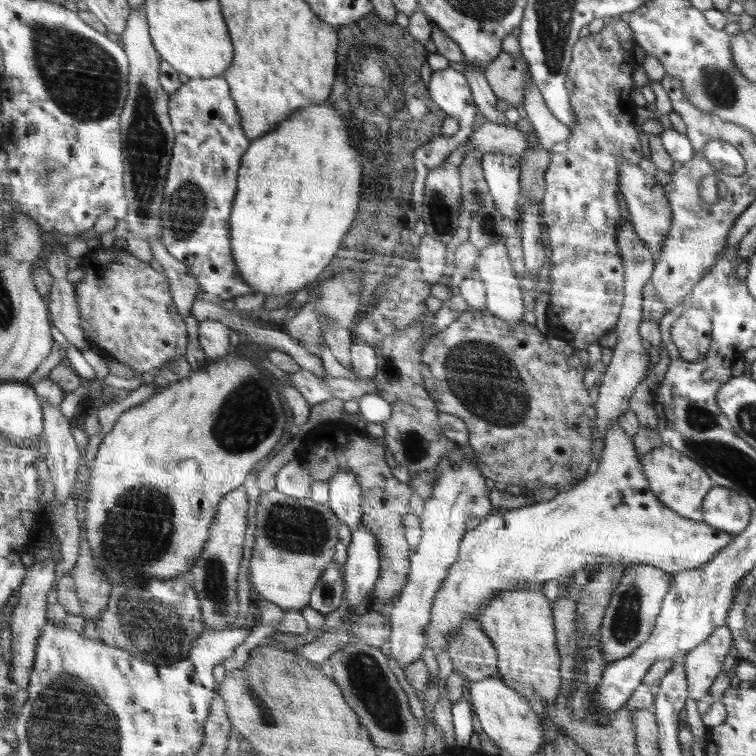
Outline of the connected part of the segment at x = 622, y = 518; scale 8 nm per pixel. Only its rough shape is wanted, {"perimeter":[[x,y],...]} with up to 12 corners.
{"perimeter":[[618,422],[550,501],[481,518],[424,631],[600,565],[675,578],[734,536],[652,492]]}

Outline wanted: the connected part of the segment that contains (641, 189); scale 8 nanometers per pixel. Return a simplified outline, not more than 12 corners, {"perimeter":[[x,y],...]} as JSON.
{"perimeter":[[622,160],[630,222],[656,258],[672,225],[666,192]]}

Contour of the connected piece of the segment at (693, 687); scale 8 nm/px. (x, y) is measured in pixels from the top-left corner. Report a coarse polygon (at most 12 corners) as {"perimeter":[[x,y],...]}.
{"perimeter":[[730,629],[685,655],[687,695],[698,700],[722,670]]}

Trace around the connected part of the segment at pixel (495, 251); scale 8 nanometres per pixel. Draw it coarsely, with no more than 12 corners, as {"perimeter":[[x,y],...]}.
{"perimeter":[[506,242],[479,251],[488,313],[518,327],[527,312]]}

